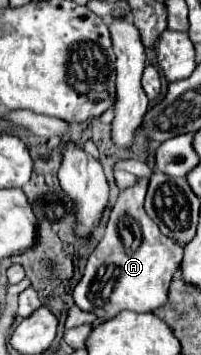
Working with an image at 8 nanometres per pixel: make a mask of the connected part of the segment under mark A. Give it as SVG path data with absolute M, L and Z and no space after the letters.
M139 179L135 187L121 191L119 201L111 209L103 239L91 253L85 273L73 289L75 305L83 311L95 313L103 321L113 319L125 309L153 311L165 305L171 277L181 265L183 247L165 237L143 209L145 191L147 179Z

